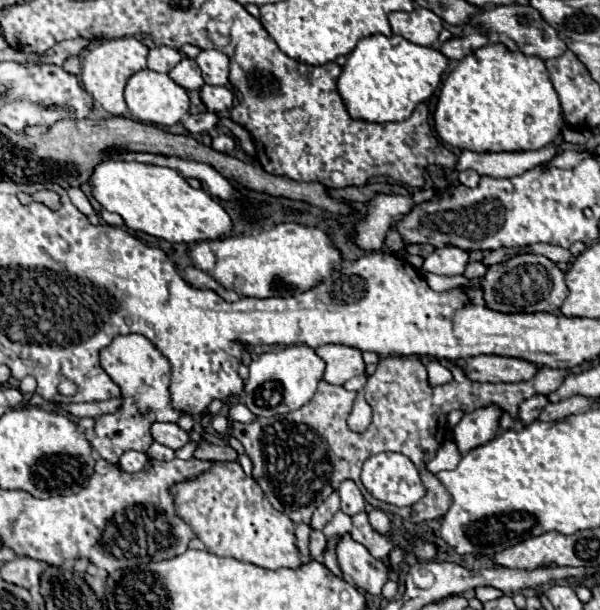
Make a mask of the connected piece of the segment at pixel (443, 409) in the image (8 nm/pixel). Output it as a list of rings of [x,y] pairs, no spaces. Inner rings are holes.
[[[388,356],[378,362],[378,368],[364,386],[364,398],[372,408],[372,424],[364,432],[352,432],[346,424],[352,412],[352,392],[344,386],[330,386],[320,380],[312,400],[296,412],[280,414],[274,418],[258,418],[252,424],[232,422],[230,432],[238,438],[250,456],[254,470],[252,476],[264,490],[270,504],[288,514],[292,522],[310,522],[312,510],[318,506],[318,498],[324,500],[328,494],[328,484],[332,490],[338,490],[342,480],[356,480],[364,500],[372,508],[396,514],[410,522],[426,522],[432,518],[442,518],[452,506],[450,492],[438,484],[436,476],[424,472],[428,460],[436,456],[436,448],[444,440],[446,416],[452,410],[474,412],[488,404],[496,404],[500,410],[506,410],[516,422],[518,404],[534,394],[550,394],[566,376],[562,370],[540,368],[530,382],[516,384],[492,384],[492,382],[474,382],[466,376],[464,368],[458,364],[448,366],[452,372],[452,382],[442,386],[430,386],[426,366],[418,356]],[[378,452],[400,452],[406,454],[422,474],[426,496],[422,502],[410,508],[394,508],[386,502],[378,502],[364,488],[360,475],[366,458]]]

